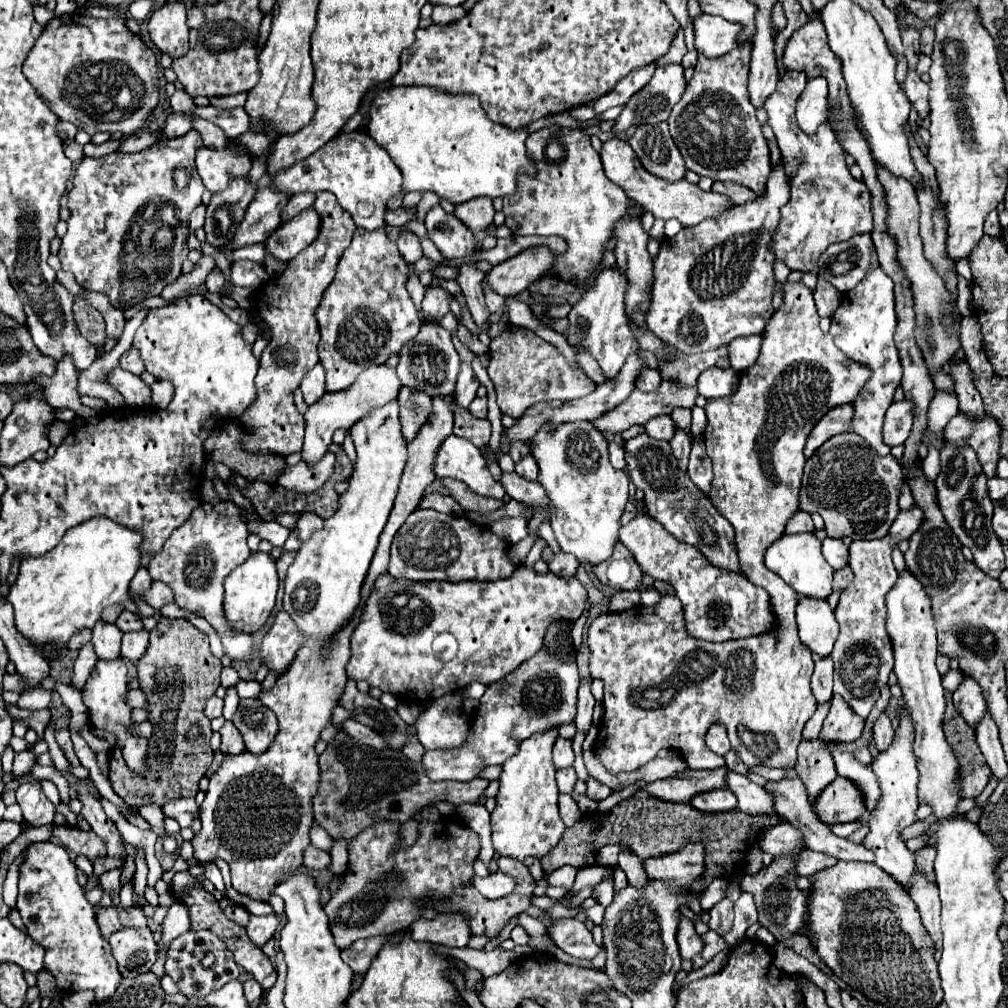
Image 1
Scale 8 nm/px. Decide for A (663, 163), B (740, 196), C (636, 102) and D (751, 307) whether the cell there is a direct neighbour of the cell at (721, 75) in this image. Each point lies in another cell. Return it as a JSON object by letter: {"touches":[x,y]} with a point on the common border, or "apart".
{"A":{"touches":[676,145]},"B":{"touches":[740,184]},"C":{"touches":[678,101]},"D":{"touches":[765,185]}}

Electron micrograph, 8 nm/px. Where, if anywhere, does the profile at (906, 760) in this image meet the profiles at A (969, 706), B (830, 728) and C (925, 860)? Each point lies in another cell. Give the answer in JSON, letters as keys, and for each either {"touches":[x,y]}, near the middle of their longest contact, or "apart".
{"A":"apart","B":"apart","C":{"touches":[915,859]}}

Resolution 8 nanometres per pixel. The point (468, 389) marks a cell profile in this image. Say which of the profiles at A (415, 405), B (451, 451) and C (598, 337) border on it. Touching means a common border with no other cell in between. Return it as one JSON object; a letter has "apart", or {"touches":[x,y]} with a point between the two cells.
{"A":"apart","B":"apart","C":"apart"}

